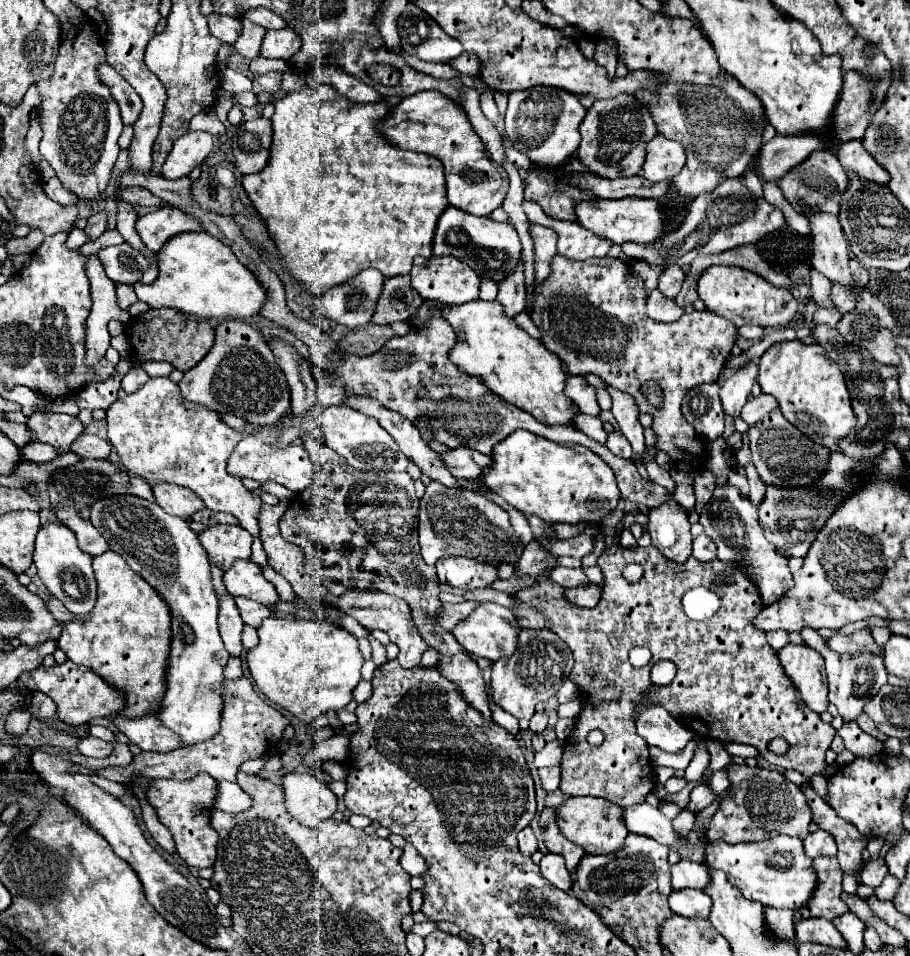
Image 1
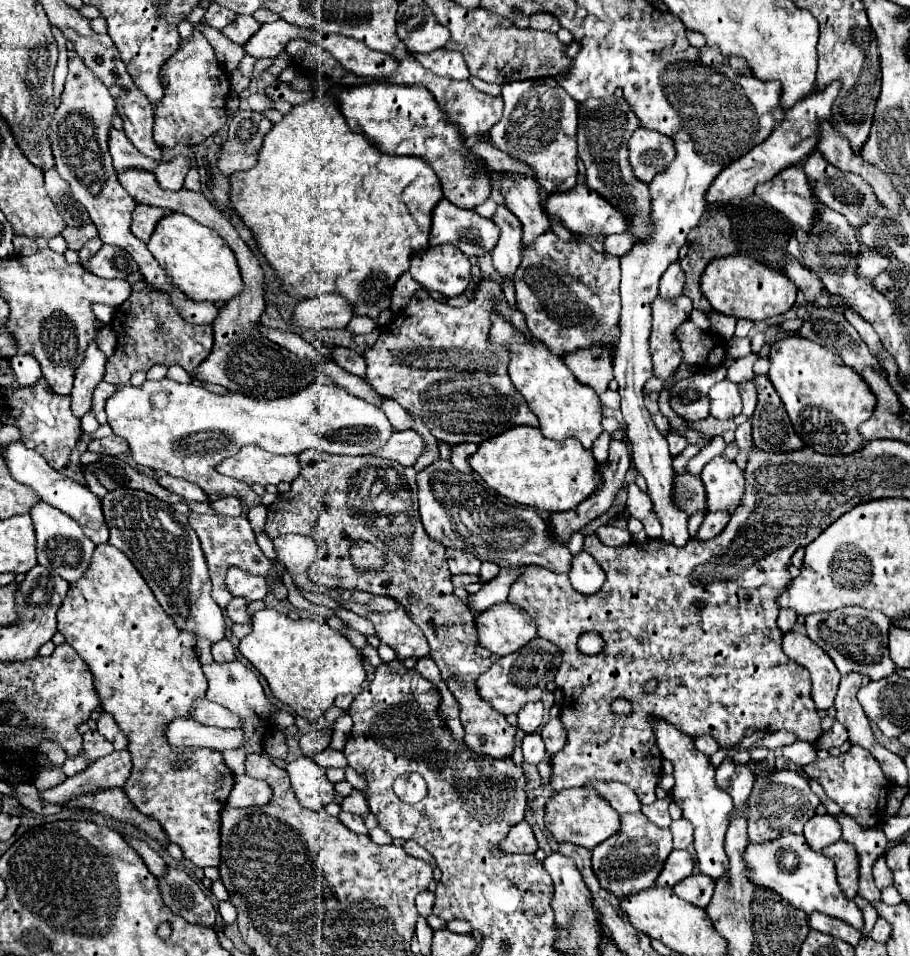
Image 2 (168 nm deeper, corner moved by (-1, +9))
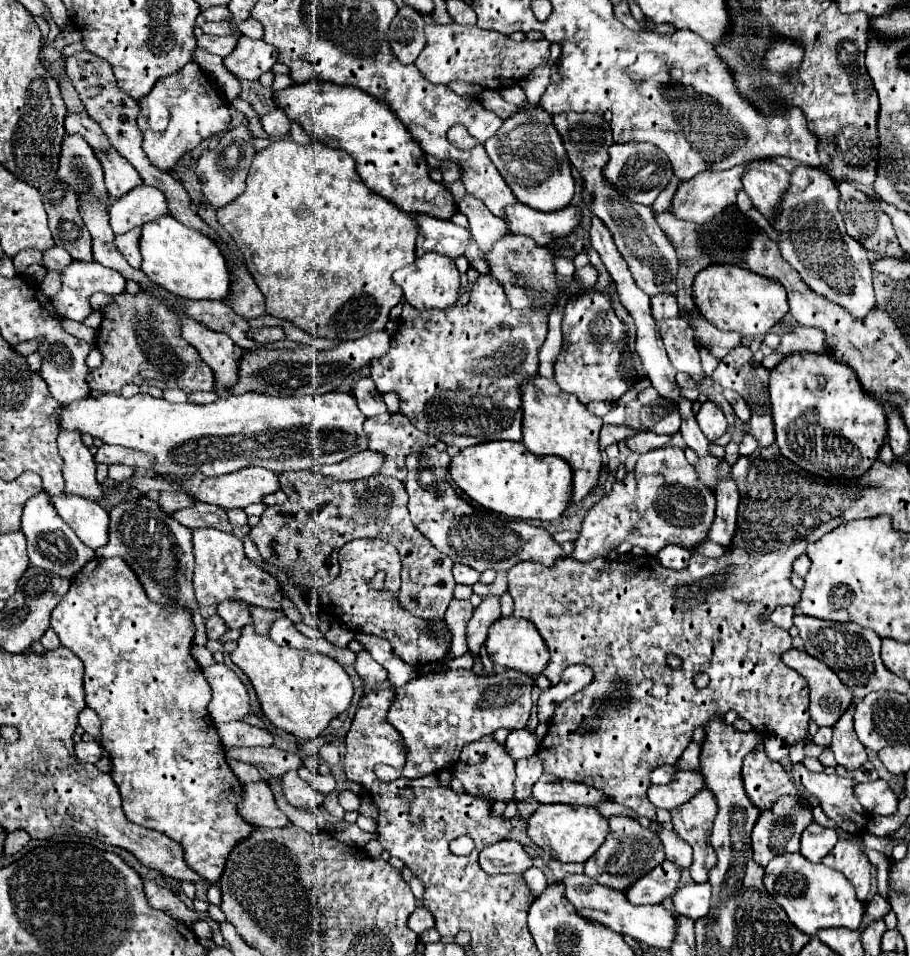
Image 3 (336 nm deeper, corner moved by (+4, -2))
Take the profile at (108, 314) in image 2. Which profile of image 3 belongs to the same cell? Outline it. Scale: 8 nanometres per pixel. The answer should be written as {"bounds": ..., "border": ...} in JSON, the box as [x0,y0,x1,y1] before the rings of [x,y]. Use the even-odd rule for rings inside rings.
{"bounds":[52,261,126,323],"border":[[[72,261],[66,269],[62,269],[62,289],[52,303],[60,315],[82,323],[92,312],[89,305],[92,293],[104,291],[118,295],[124,289],[126,279],[118,271],[112,271],[96,261]]]}

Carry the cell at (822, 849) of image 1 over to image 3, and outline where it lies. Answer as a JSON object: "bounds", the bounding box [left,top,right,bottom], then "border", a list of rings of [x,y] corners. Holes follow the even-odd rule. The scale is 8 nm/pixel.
{"bounds":[800,823,838,863],"border":[[[810,823],[804,833],[802,833],[802,843],[800,843],[800,853],[812,861],[812,863],[820,863],[824,855],[828,855],[828,851],[836,845],[838,837],[834,829],[822,827],[818,823]]]}

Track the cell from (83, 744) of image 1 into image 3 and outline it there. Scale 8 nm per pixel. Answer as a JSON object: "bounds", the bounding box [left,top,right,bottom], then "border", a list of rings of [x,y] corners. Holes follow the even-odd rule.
{"bounds":[74,741,102,763],"border":[[[90,741],[90,743],[76,743],[74,747],[74,753],[80,761],[86,761],[86,763],[98,763],[102,759],[102,749],[98,747],[96,741]]]}

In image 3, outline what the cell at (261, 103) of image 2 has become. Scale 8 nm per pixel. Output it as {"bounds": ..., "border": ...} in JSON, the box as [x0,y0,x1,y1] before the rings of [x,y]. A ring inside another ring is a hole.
{"bounds":[260,109,290,137],"border":[[[272,109],[270,113],[262,115],[260,117],[260,123],[264,127],[264,131],[268,135],[274,135],[274,137],[282,137],[282,135],[288,135],[290,131],[290,123],[288,123],[288,117],[282,109]]]}

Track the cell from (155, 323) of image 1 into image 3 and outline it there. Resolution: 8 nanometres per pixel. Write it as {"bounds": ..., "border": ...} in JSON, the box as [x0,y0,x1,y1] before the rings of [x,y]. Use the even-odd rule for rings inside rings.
{"bounds":[88,293,214,393],"border":[[[120,293],[114,301],[102,309],[104,319],[98,329],[96,347],[104,355],[104,363],[92,369],[88,375],[90,389],[102,393],[120,393],[128,383],[134,385],[156,385],[160,389],[178,387],[186,393],[212,391],[214,375],[212,369],[200,359],[200,353],[180,337],[178,315],[160,305],[148,293]]]}

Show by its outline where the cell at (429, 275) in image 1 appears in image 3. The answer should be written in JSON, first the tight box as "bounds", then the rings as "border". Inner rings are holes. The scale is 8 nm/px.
{"bounds":[394,253,460,311],"border":[[[428,253],[424,257],[418,257],[412,265],[406,265],[394,273],[396,283],[404,291],[404,299],[424,311],[424,309],[446,309],[452,307],[458,299],[458,289],[460,289],[460,273],[454,265],[452,259],[440,253]]]}

